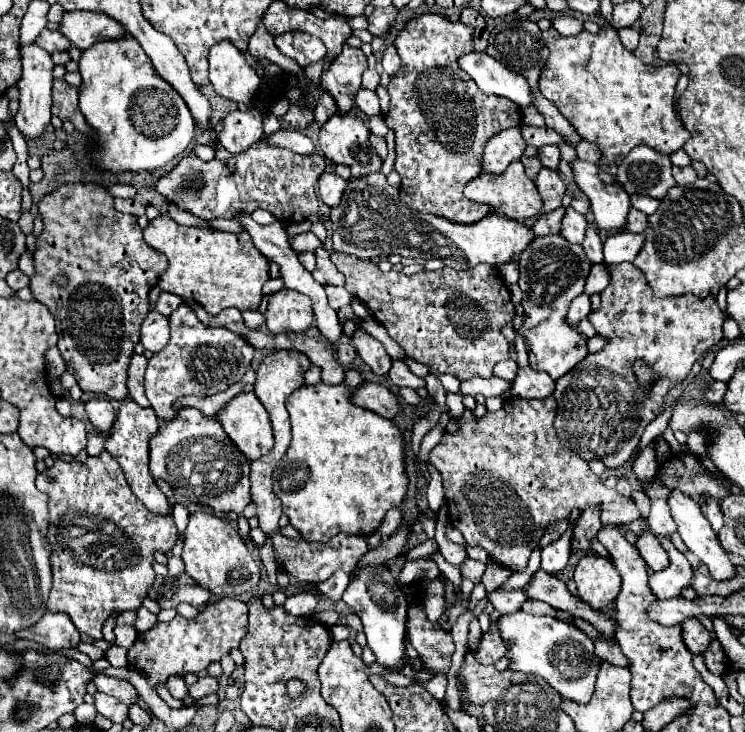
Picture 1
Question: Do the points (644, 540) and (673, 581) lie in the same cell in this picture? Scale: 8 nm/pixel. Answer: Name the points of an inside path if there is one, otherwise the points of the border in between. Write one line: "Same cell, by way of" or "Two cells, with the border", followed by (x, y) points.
Two cells, with the border (654, 572), (665, 570), (670, 565), (670, 555), (667, 553), (667, 550), (662, 547), (662, 545), (660, 544), (655, 535)

